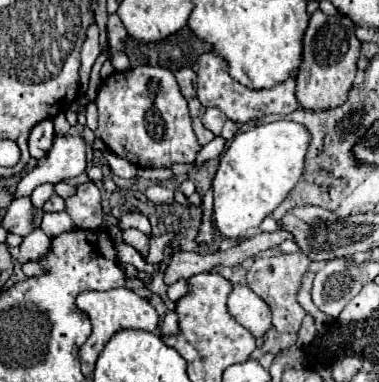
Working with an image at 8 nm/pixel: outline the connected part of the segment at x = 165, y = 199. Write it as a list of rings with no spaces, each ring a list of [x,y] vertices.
[[[157,183],[149,186],[145,194],[156,205],[169,205],[174,200],[174,191]]]

